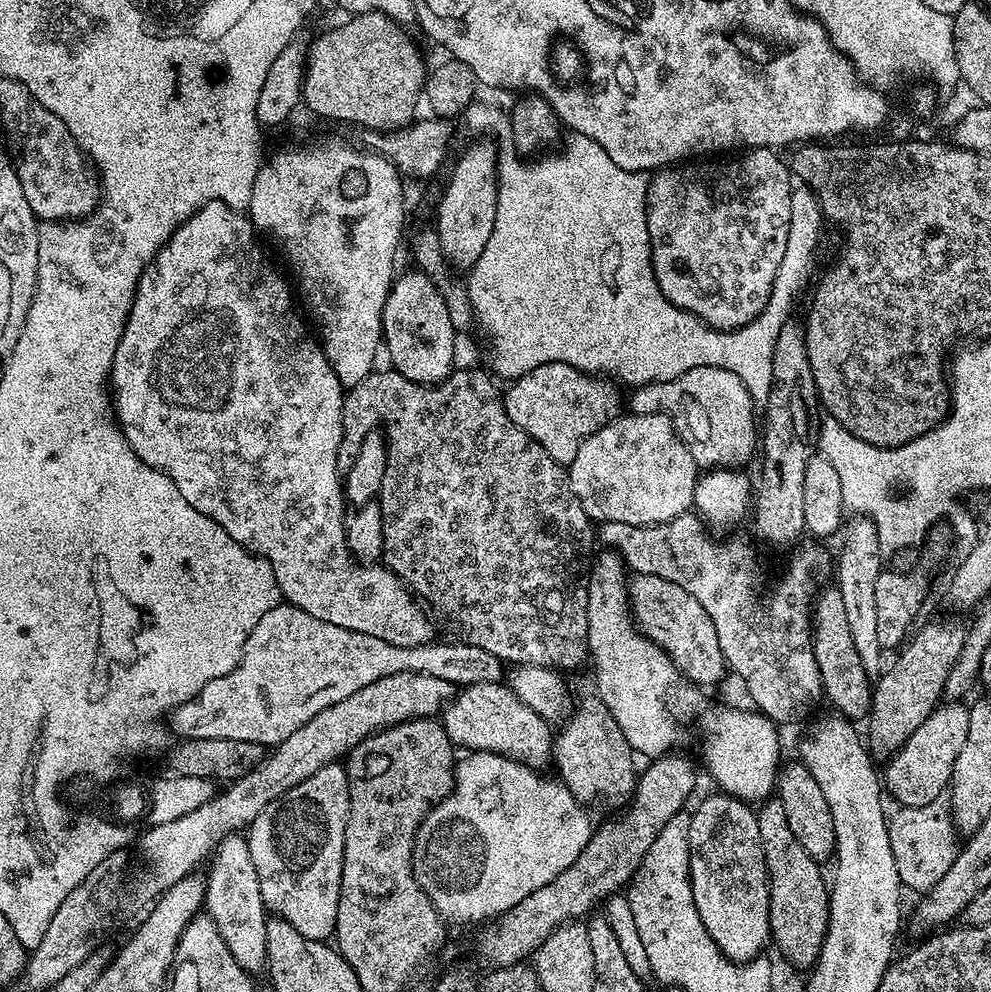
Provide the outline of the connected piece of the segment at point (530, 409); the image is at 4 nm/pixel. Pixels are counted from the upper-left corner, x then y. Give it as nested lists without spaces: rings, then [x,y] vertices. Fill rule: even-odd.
[[[543,364],[507,385],[508,392],[506,388],[503,393],[504,409],[510,422],[530,434],[554,462],[569,466],[584,440],[617,415],[616,407],[620,404],[617,385],[607,382],[612,383],[599,375],[580,372],[569,364]]]

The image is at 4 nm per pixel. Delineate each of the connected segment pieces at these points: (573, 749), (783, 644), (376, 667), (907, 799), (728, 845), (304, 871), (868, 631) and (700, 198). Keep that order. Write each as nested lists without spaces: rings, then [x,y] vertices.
[[[589,694],[574,712],[575,708],[563,721],[564,729],[561,732],[559,729],[554,736],[554,764],[556,760],[559,779],[581,802],[601,796],[612,804],[623,805],[636,791],[638,779],[638,767],[632,761],[634,753],[631,746],[626,742],[618,722],[614,722],[610,710],[606,710],[604,703],[595,695]]]
[[[687,514],[678,516],[673,520],[666,521],[664,524],[650,525],[648,527],[632,527],[624,525],[622,522],[601,523],[598,528],[598,536],[605,540],[609,549],[615,550],[622,557],[625,565],[633,573],[642,576],[661,576],[670,582],[678,582],[678,586],[682,586],[686,590],[690,590],[690,594],[694,594],[694,598],[698,598],[698,602],[702,602],[702,610],[706,610],[706,614],[710,614],[710,622],[714,622],[714,630],[718,630],[718,638],[720,639],[720,648],[724,652],[725,663],[729,669],[732,668],[740,675],[740,680],[744,683],[746,691],[752,695],[752,700],[757,709],[763,712],[769,720],[777,725],[792,724],[795,720],[800,720],[812,707],[816,704],[816,699],[821,699],[822,689],[820,687],[820,671],[818,670],[818,662],[816,661],[816,649],[814,647],[814,597],[817,595],[816,580],[812,577],[812,556],[808,552],[804,552],[801,556],[796,556],[792,560],[792,565],[784,572],[784,577],[769,590],[768,596],[760,597],[760,584],[756,581],[756,556],[752,553],[752,548],[748,544],[739,544],[738,541],[732,540],[729,544],[719,544],[716,540],[711,540],[704,533],[705,525],[702,523],[701,517],[696,514]]]
[[[282,602],[258,620],[244,644],[244,652],[236,668],[230,674],[208,682],[194,699],[173,709],[170,721],[172,720],[172,728],[178,734],[177,737],[183,739],[230,738],[232,741],[252,741],[261,746],[275,746],[294,734],[298,727],[305,725],[314,715],[364,689],[378,678],[388,677],[390,674],[426,673],[431,677],[450,681],[458,688],[497,683],[503,679],[501,676],[504,664],[496,655],[467,642],[459,643],[433,642],[418,647],[398,647],[371,637],[370,634],[360,634],[323,622],[301,608]]]
[[[948,702],[937,707],[936,711],[914,730],[900,751],[887,761],[883,769],[882,780],[892,791],[897,805],[905,808],[926,806],[939,796],[945,795],[951,782],[951,772],[954,770],[955,758],[965,745],[967,730],[970,725],[969,705],[964,702]]]
[[[715,794],[708,796],[692,812],[688,825],[688,849],[692,879],[692,893],[698,906],[698,914],[704,929],[712,941],[720,947],[720,953],[733,962],[755,960],[765,951],[764,943],[770,940],[770,894],[768,893],[768,867],[764,861],[762,838],[758,834],[756,812],[745,801],[735,796]]]
[[[343,763],[327,764],[318,770],[306,782],[302,782],[297,788],[291,791],[296,795],[296,824],[284,824],[281,832],[284,834],[284,868],[262,868],[256,865],[258,878],[264,876],[264,889],[260,891],[264,899],[264,907],[269,913],[275,914],[279,919],[290,922],[298,934],[302,934],[307,940],[327,941],[336,930],[336,915],[338,914],[338,894],[340,893],[340,883],[342,882],[342,858],[344,857],[344,835],[348,825],[348,770]]]
[[[870,518],[849,519],[843,529],[843,536],[844,545],[840,548],[840,561],[836,564],[834,587],[842,594],[842,602],[846,605],[846,622],[850,622],[854,650],[858,650],[858,658],[862,658],[862,666],[866,674],[870,678],[876,678],[882,671],[882,663],[880,664],[882,649],[877,633],[877,602],[874,598],[874,588],[882,571],[882,565],[880,565],[882,553],[876,524]]]
[[[770,148],[747,149],[737,160],[729,164],[704,164],[708,162],[684,162],[679,166],[669,166],[659,169],[648,181],[648,197],[646,198],[646,218],[648,219],[648,244],[652,247],[652,269],[654,278],[662,290],[662,294],[675,308],[694,314],[697,320],[719,332],[734,332],[737,328],[746,326],[762,314],[766,302],[772,293],[774,278],[778,274],[778,266],[782,266],[782,258],[786,254],[786,238],[792,233],[790,220],[790,202],[794,198],[792,192],[793,173],[789,165],[780,161],[781,153]]]

